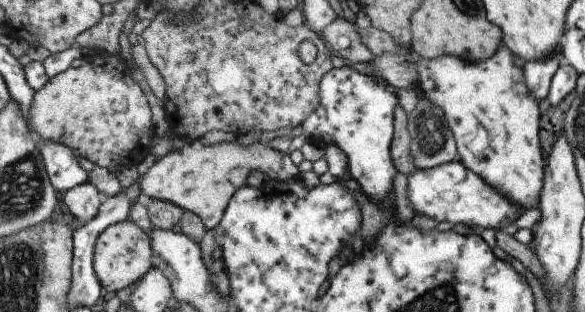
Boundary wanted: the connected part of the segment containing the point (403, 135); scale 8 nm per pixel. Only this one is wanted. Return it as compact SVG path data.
M396 103L393 111L393 135L389 153L397 172L409 175L416 172L418 168L416 165L413 165L413 160L410 158L409 153L410 135L406 126L408 113L404 112L398 103Z

